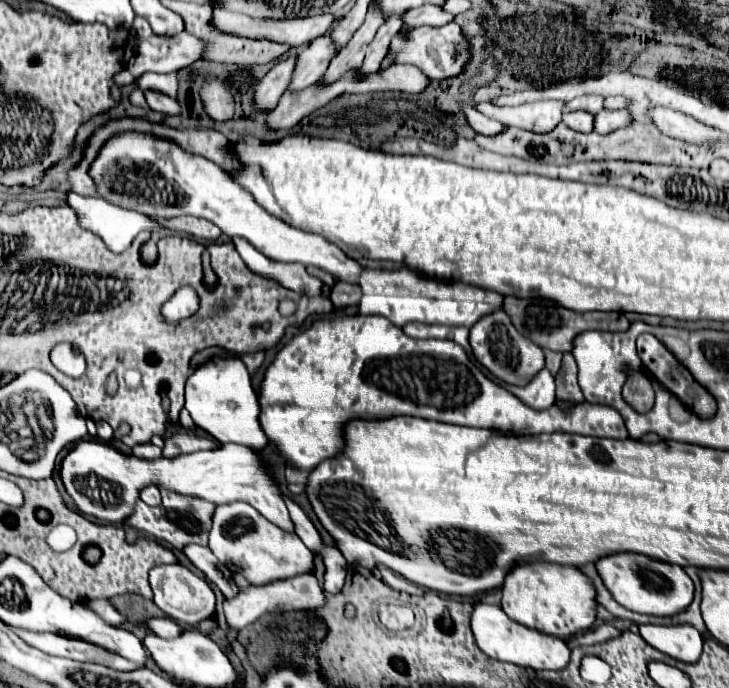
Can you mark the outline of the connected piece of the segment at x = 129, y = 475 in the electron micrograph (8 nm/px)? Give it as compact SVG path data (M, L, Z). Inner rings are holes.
M78 441L68 455L64 457L64 465L60 469L62 483L80 511L106 521L120 523L132 515L134 503L138 501L138 493L148 485L164 485L176 493L198 495L216 505L244 501L260 511L268 521L276 523L284 531L294 531L290 521L282 489L268 473L268 467L262 455L254 449L242 445L222 445L214 451L198 451L192 455L180 455L176 459L154 459L146 461L140 457L128 457L116 451L110 445L90 441Z

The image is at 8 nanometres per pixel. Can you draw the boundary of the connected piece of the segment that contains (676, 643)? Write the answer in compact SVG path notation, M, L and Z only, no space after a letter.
M640 625L642 639L664 655L682 661L694 663L702 653L702 635L692 625Z

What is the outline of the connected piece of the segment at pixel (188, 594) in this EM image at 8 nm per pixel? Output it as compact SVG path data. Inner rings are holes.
M158 565L150 571L150 585L154 591L154 601L158 609L162 609L172 619L180 621L182 625L194 625L196 621L210 617L214 613L216 597L212 587L196 577L192 571L188 571L184 565ZM156 583L156 585L154 585Z

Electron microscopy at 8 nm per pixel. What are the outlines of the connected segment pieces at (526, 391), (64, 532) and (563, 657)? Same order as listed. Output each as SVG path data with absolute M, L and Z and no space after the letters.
M548 369L540 371L526 387L510 387L510 391L532 409L548 409L556 400L555 378Z
M60 525L52 535L46 535L46 541L52 547L52 551L68 551L76 543L76 533L72 527Z
M478 603L474 605L472 613L472 631L476 637L478 647L490 655L492 659L514 663L520 667L532 667L532 669L564 669L570 659L570 649L566 641L544 635L540 631L528 629L516 621L512 621L502 607L488 605L488 603Z

